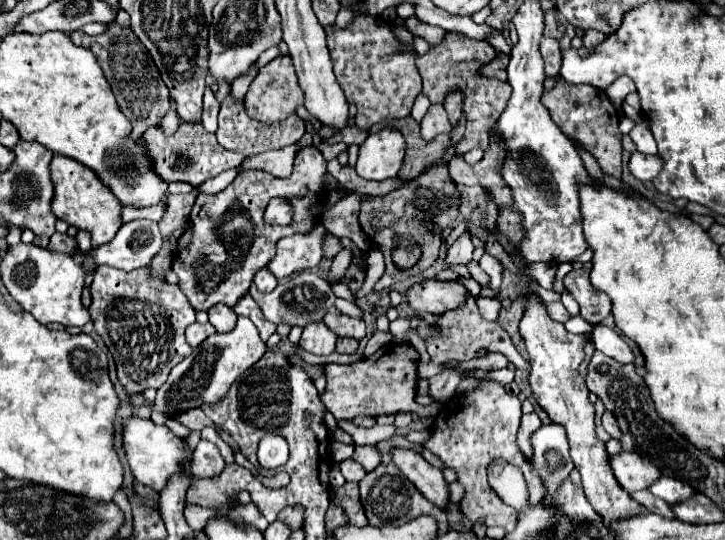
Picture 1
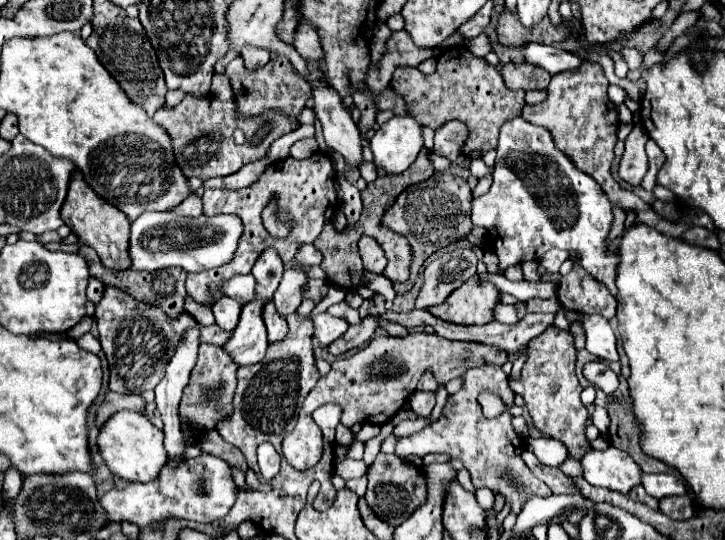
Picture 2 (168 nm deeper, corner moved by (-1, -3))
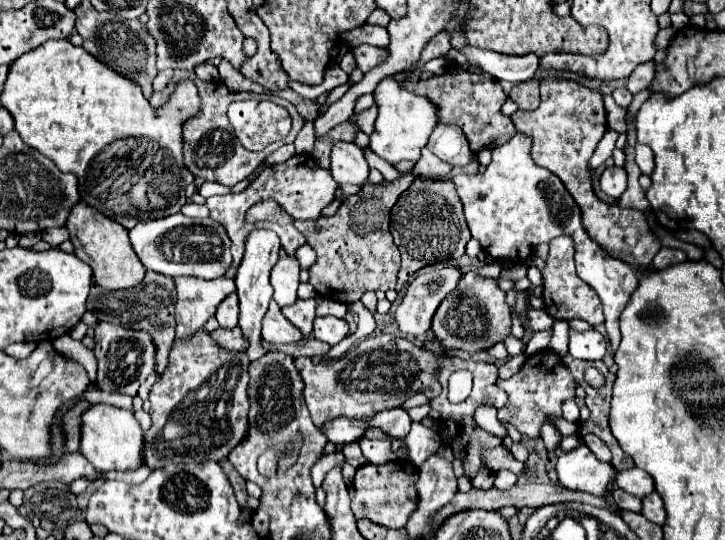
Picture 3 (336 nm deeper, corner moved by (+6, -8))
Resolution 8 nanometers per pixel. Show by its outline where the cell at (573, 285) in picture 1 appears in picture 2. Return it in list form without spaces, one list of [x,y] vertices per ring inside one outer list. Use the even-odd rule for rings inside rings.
[[[576,252],[570,254],[570,260],[574,262],[574,268],[558,282],[556,298],[560,306],[580,314],[600,314],[608,320],[614,318],[618,306],[616,298],[578,264]]]

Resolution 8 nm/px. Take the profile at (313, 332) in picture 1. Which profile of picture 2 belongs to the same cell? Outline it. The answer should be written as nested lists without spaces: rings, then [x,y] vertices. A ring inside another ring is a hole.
[[[328,312],[314,316],[314,338],[318,338],[324,346],[334,342],[338,336],[342,336],[348,330],[348,322],[344,318],[330,316]]]

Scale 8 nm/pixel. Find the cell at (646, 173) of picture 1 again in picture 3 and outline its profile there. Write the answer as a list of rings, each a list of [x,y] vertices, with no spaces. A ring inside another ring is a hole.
[[[607,167],[601,175],[601,191],[609,197],[621,197],[627,189],[627,171],[621,167]]]

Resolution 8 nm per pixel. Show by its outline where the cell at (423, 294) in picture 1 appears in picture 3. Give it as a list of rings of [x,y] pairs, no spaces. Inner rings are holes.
[[[475,271],[465,273],[461,277],[459,287],[441,301],[435,317],[433,317],[433,333],[443,341],[447,349],[463,349],[463,351],[485,351],[497,341],[505,339],[511,333],[511,309],[505,303],[505,291],[501,291],[495,279],[483,279],[475,275]]]

